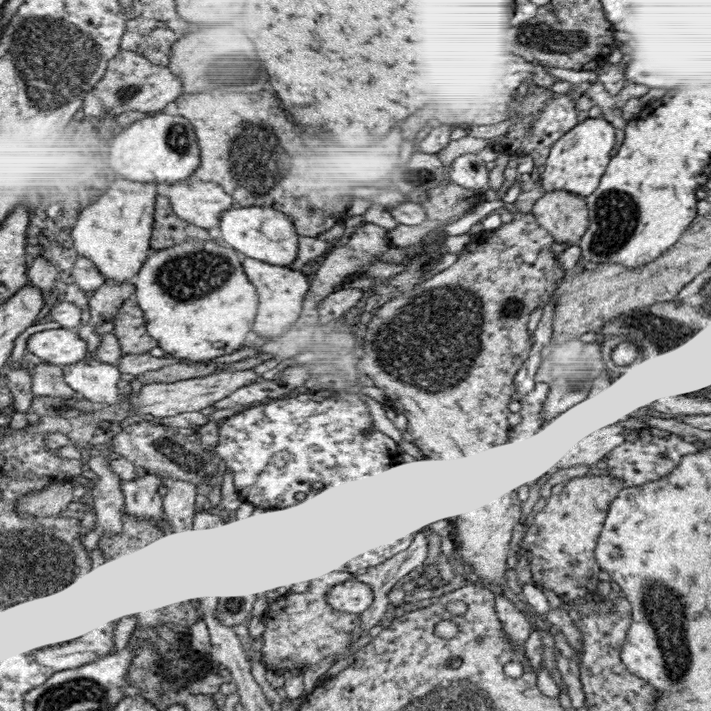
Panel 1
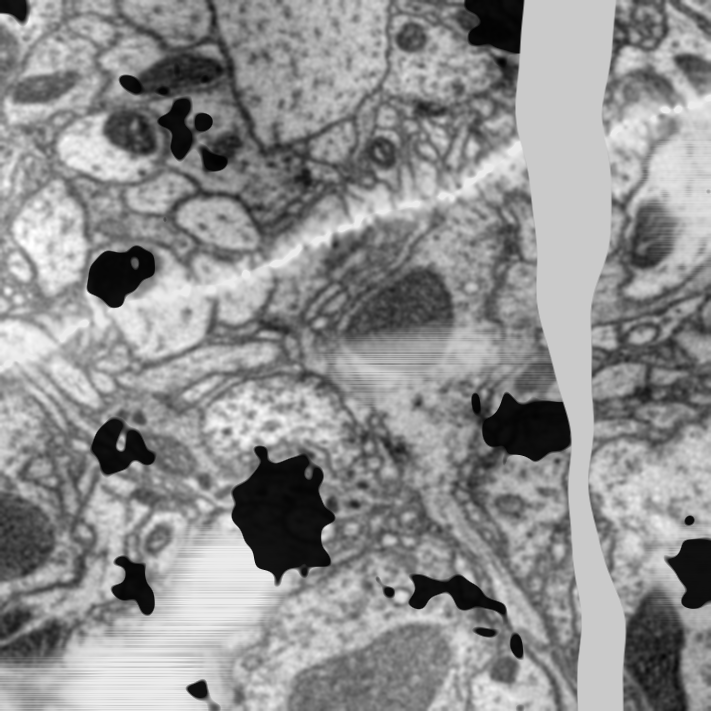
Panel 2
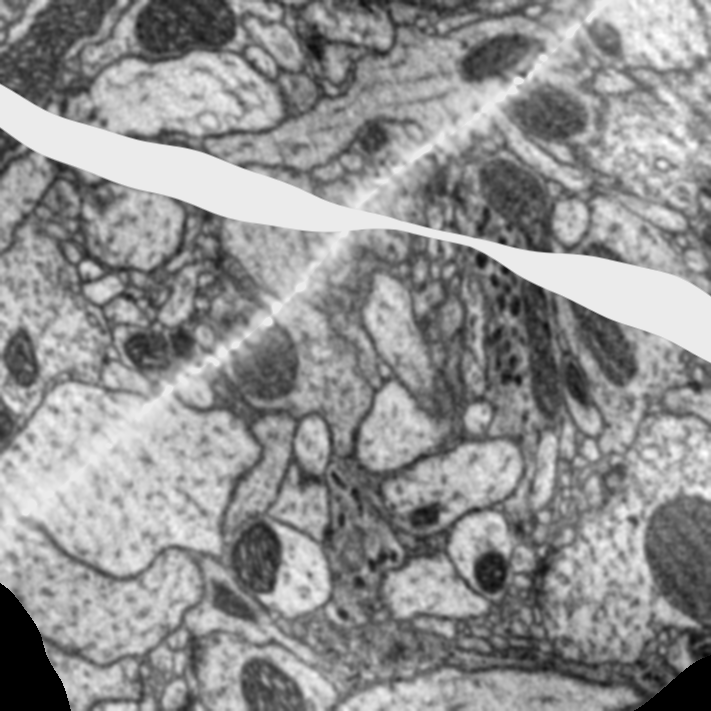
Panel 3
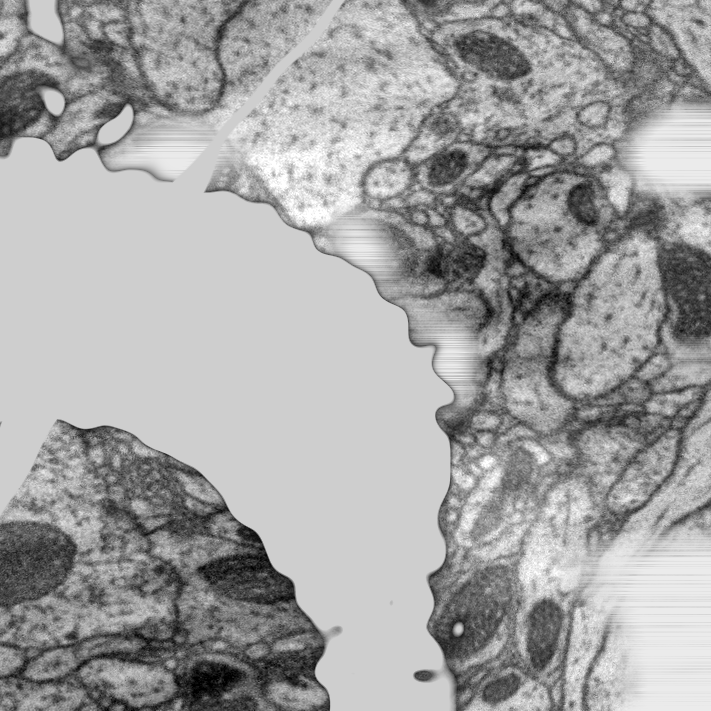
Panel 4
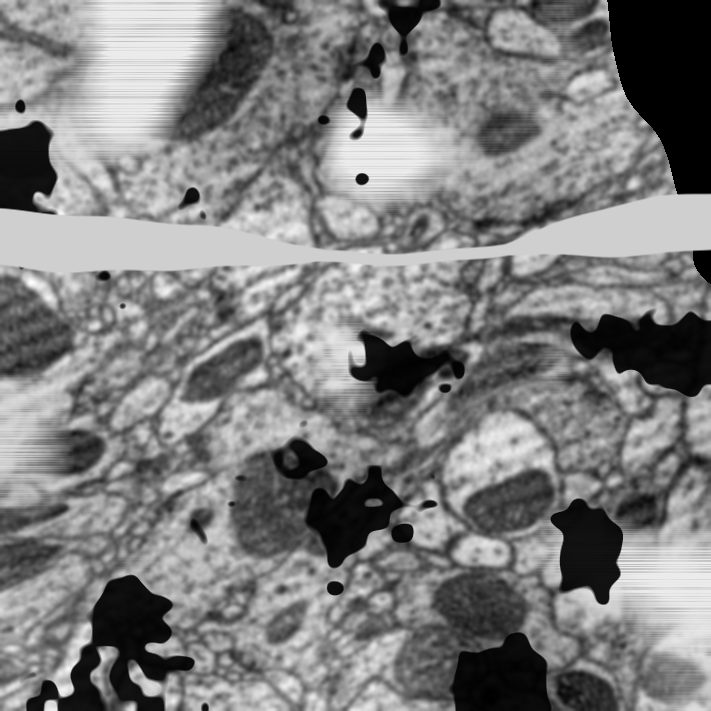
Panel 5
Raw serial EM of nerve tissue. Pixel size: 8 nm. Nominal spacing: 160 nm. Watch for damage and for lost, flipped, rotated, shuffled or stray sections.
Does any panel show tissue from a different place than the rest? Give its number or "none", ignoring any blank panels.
none

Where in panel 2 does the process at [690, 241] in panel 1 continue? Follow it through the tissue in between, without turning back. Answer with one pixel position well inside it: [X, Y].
[530, 297]

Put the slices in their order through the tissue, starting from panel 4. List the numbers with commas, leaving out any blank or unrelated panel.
4, 3, 2, 1, 5

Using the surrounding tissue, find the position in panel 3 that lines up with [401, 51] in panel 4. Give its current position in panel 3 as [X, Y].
[57, 432]

